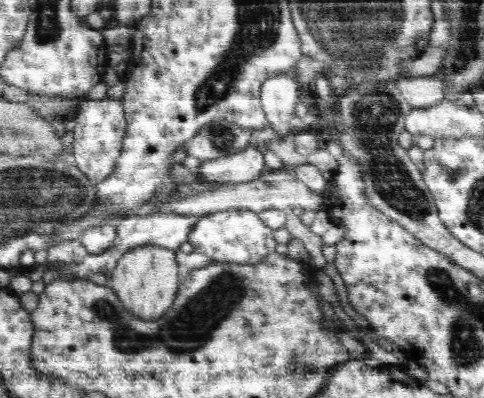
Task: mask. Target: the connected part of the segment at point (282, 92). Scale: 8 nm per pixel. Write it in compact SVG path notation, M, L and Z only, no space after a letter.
M293 71L285 75L275 75L263 82L260 89L260 102L266 119L277 138L287 138L296 132L290 120L296 115L299 102L299 85Z

